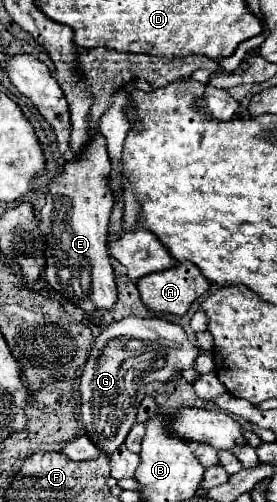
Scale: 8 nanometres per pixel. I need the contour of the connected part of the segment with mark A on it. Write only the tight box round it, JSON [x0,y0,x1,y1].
[138,261,210,315]

